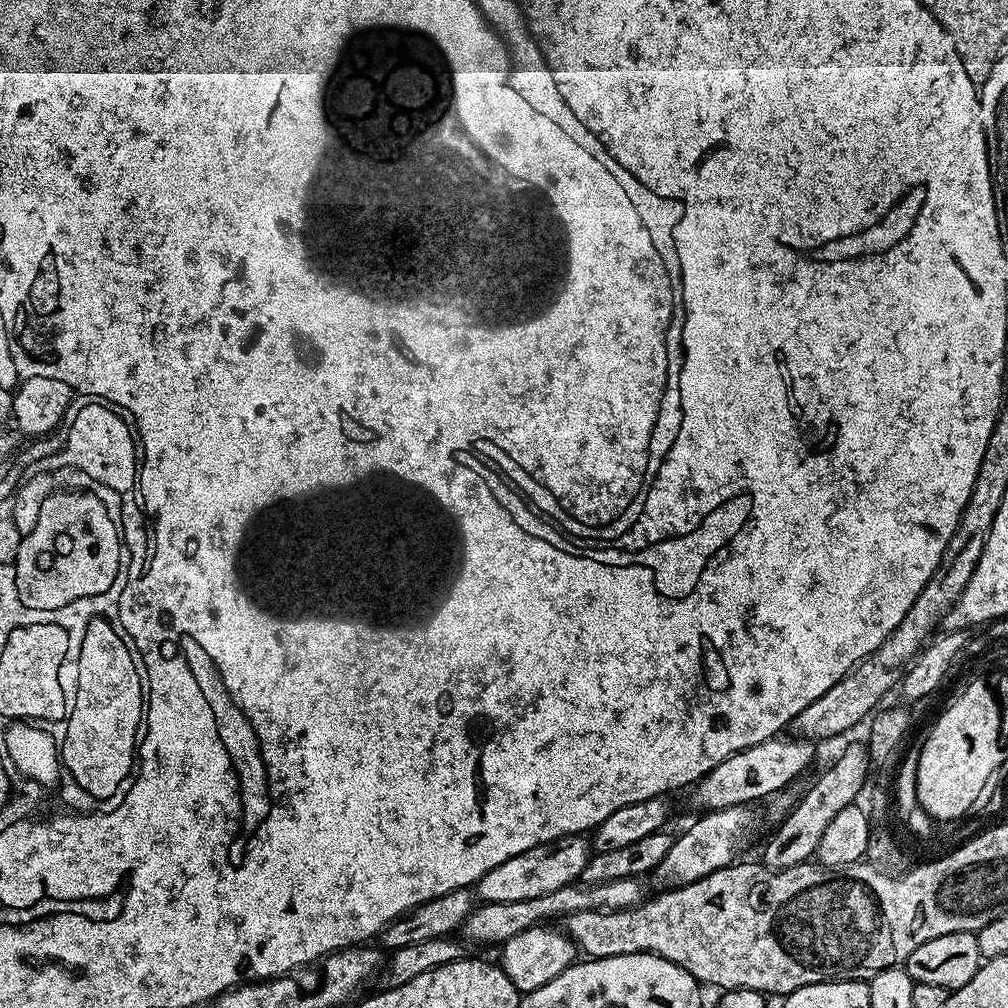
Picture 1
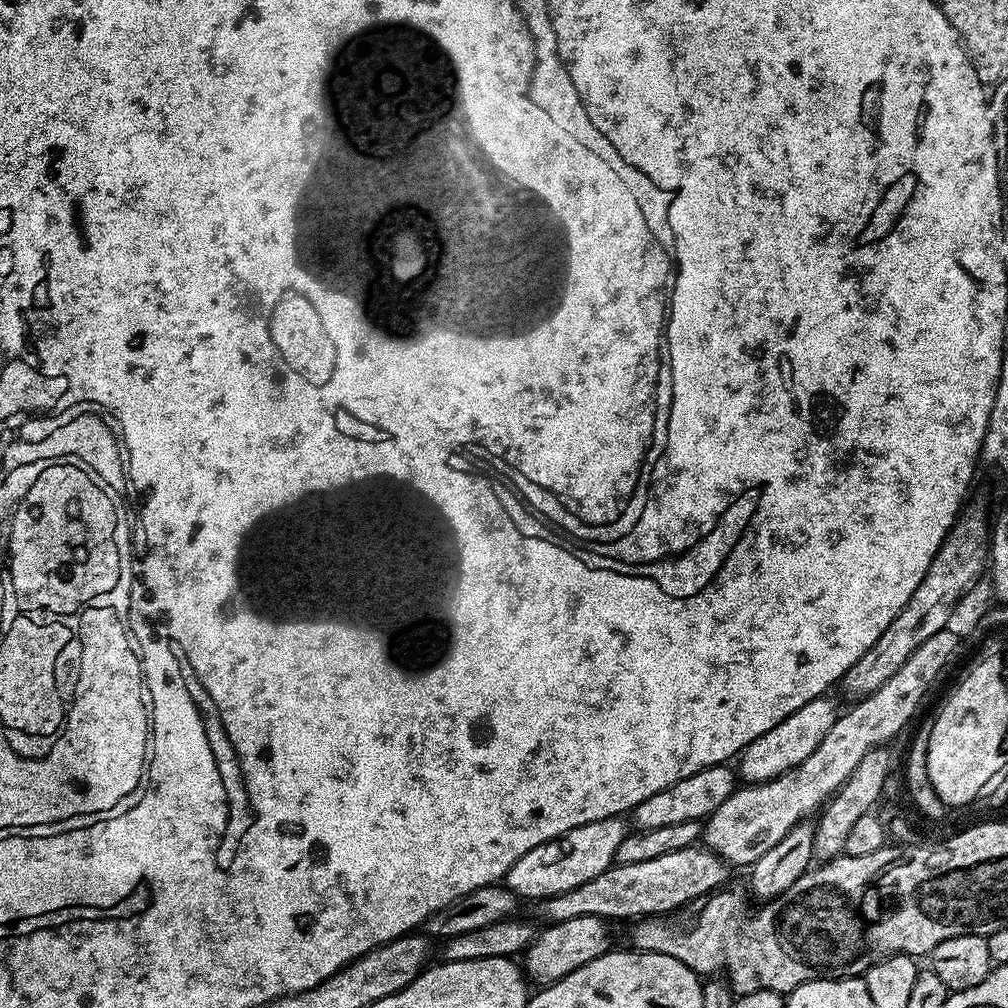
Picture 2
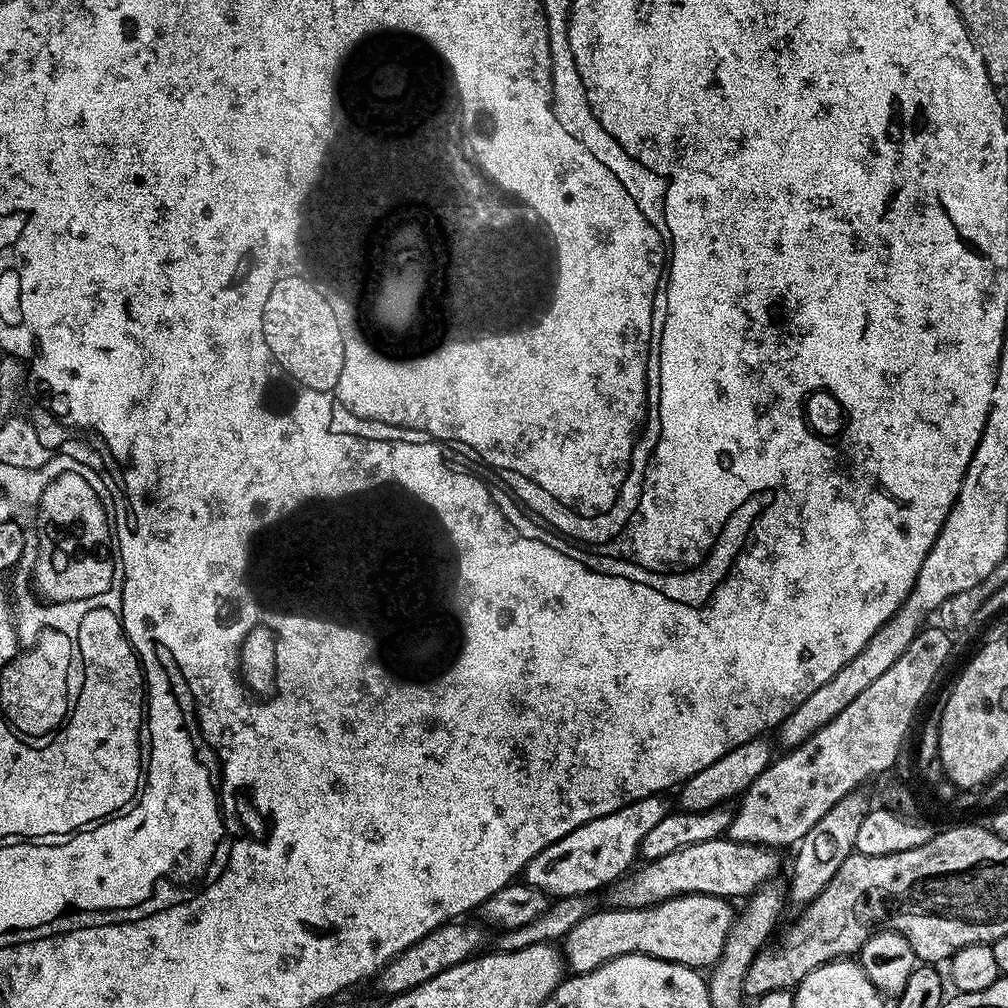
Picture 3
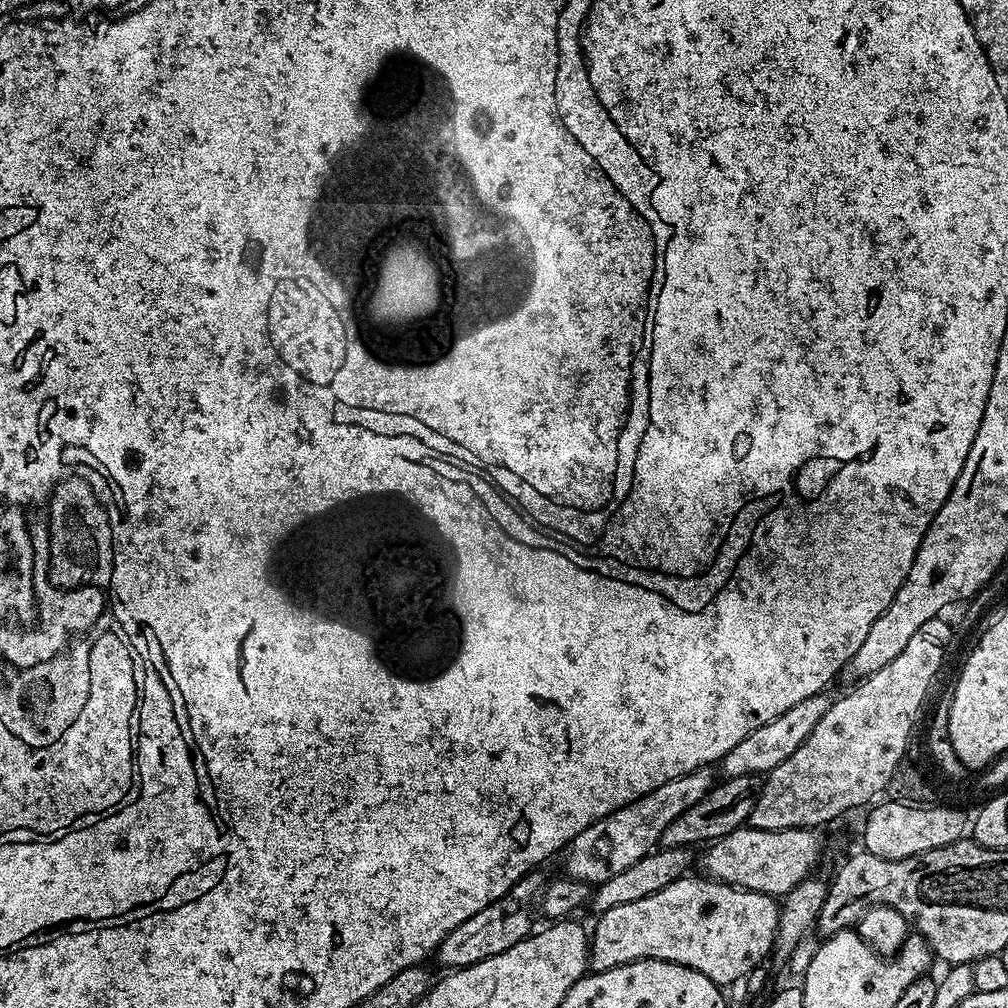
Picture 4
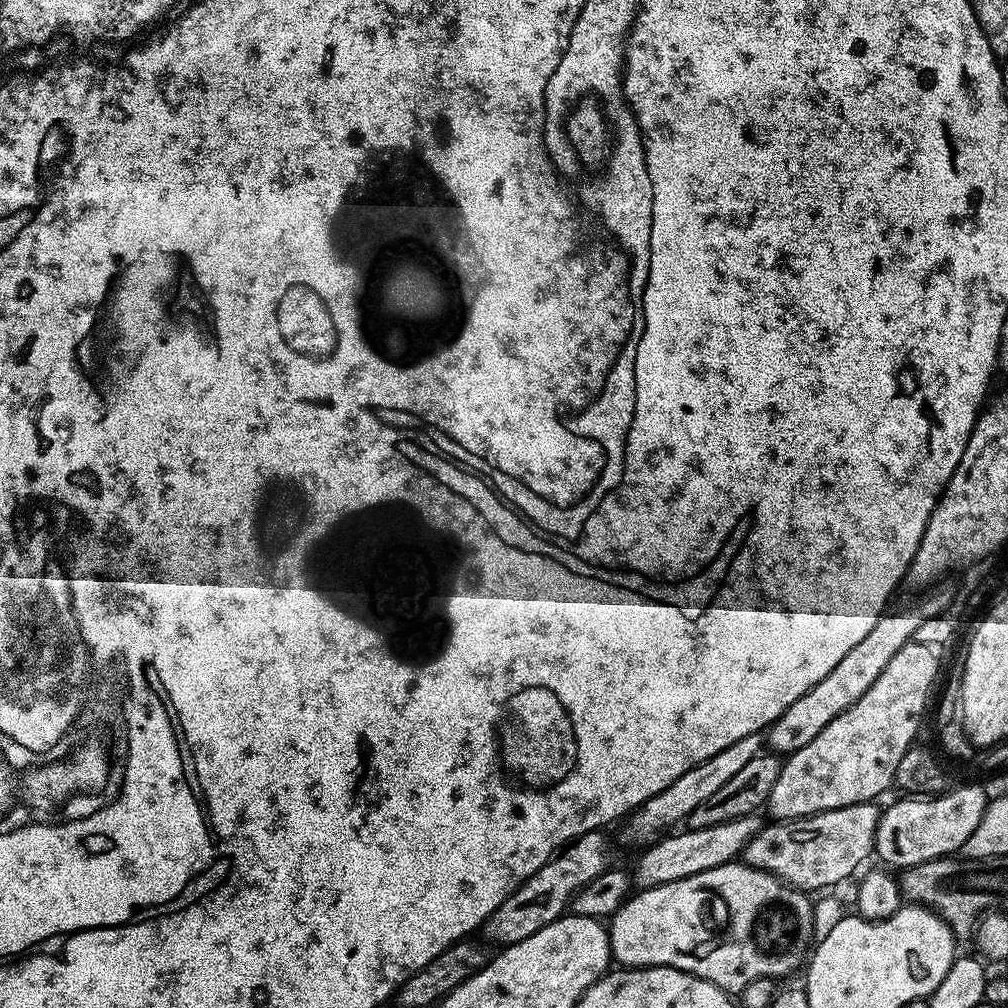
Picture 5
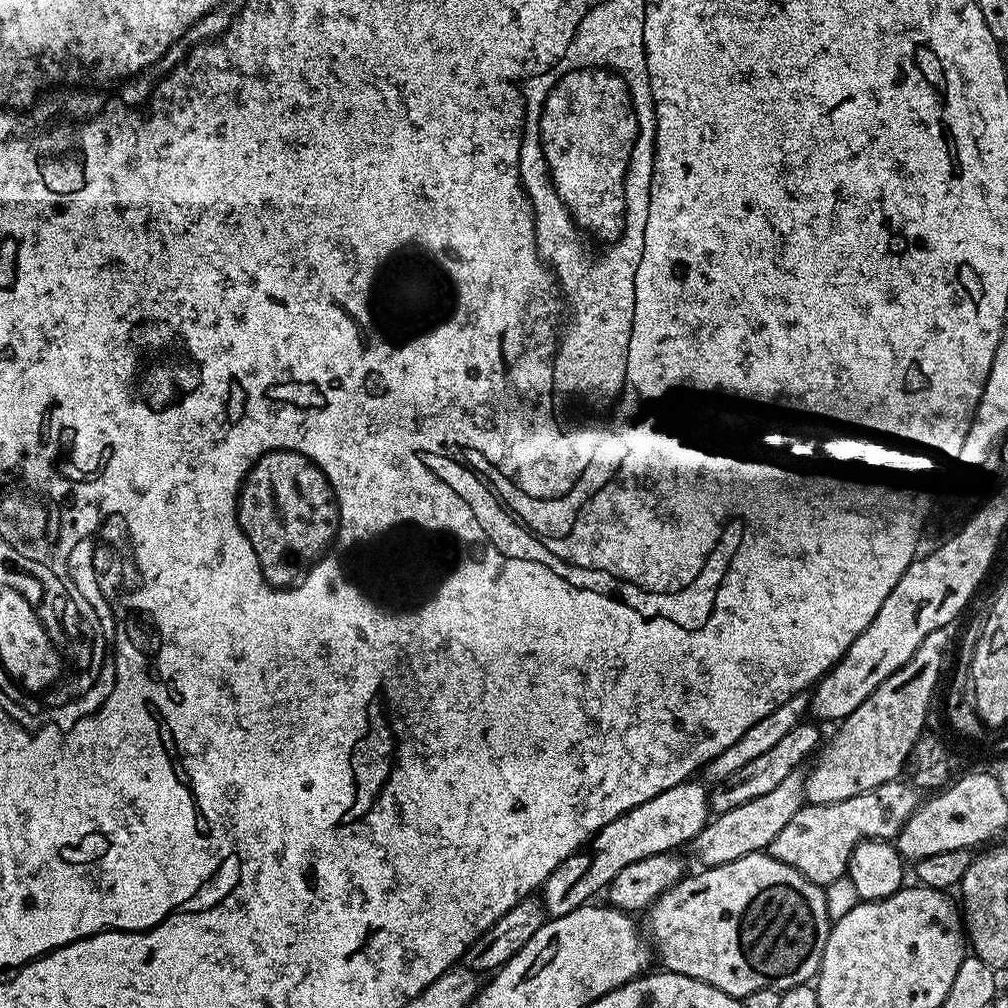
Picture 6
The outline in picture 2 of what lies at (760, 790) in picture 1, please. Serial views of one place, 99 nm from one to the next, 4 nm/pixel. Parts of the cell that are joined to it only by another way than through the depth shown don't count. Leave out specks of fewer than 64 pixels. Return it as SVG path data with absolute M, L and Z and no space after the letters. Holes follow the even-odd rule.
M822 695L817 700L806 702L806 706L794 710L794 714L782 718L782 722L774 726L774 730L747 744L738 757L739 779L744 784L765 784L786 774L786 770L798 766L798 762L806 762L806 758L810 758L810 754L814 754L814 750L822 746L822 738L830 734L830 726L834 726L836 721L838 707L836 708L834 701L828 699L827 695Z

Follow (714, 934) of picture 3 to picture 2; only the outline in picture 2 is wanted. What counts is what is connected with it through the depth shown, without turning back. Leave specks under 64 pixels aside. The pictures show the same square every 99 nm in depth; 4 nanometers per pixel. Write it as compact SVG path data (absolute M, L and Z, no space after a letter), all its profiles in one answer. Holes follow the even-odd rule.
M583 916L582 918L566 918L566 922L549 923L541 927L537 936L522 953L522 967L529 981L537 985L547 986L566 978L574 970L586 966L594 958L609 951L608 944L609 921L598 916Z

